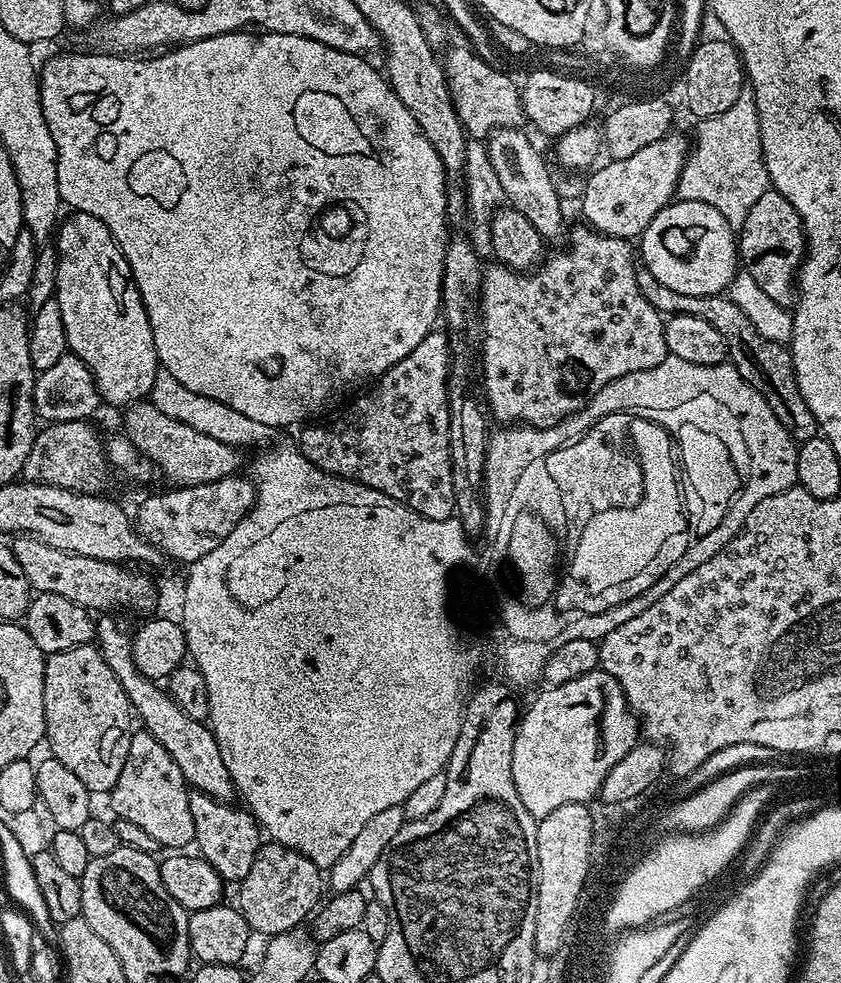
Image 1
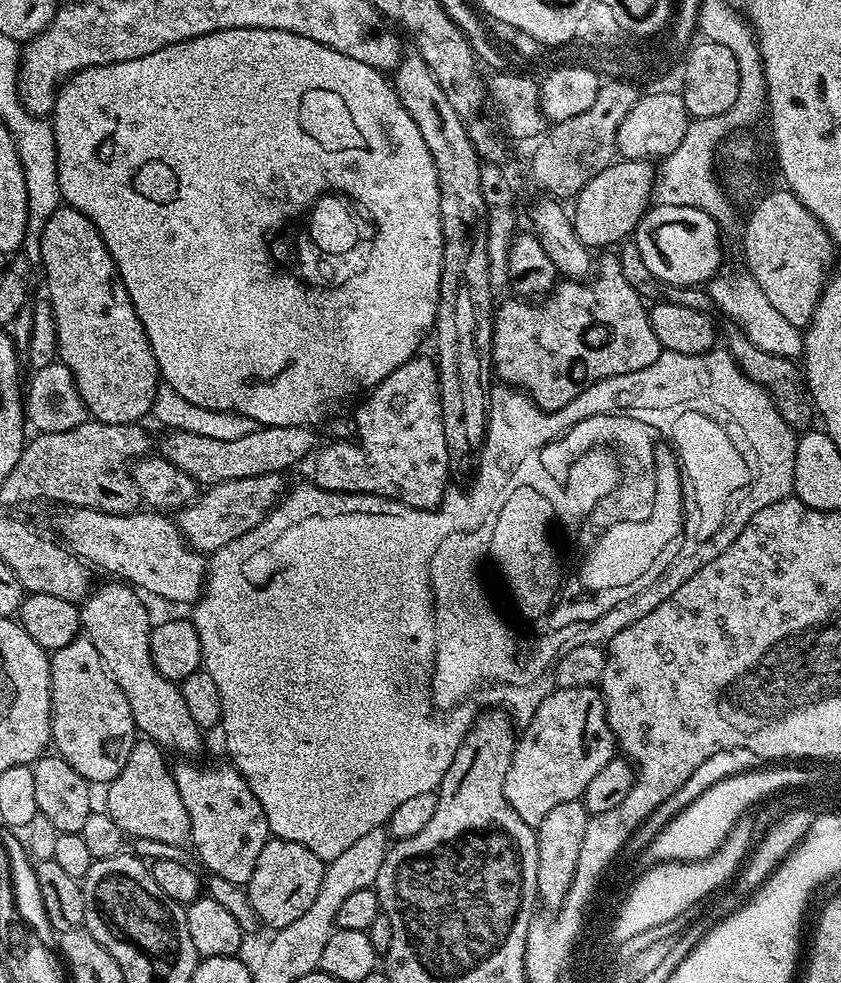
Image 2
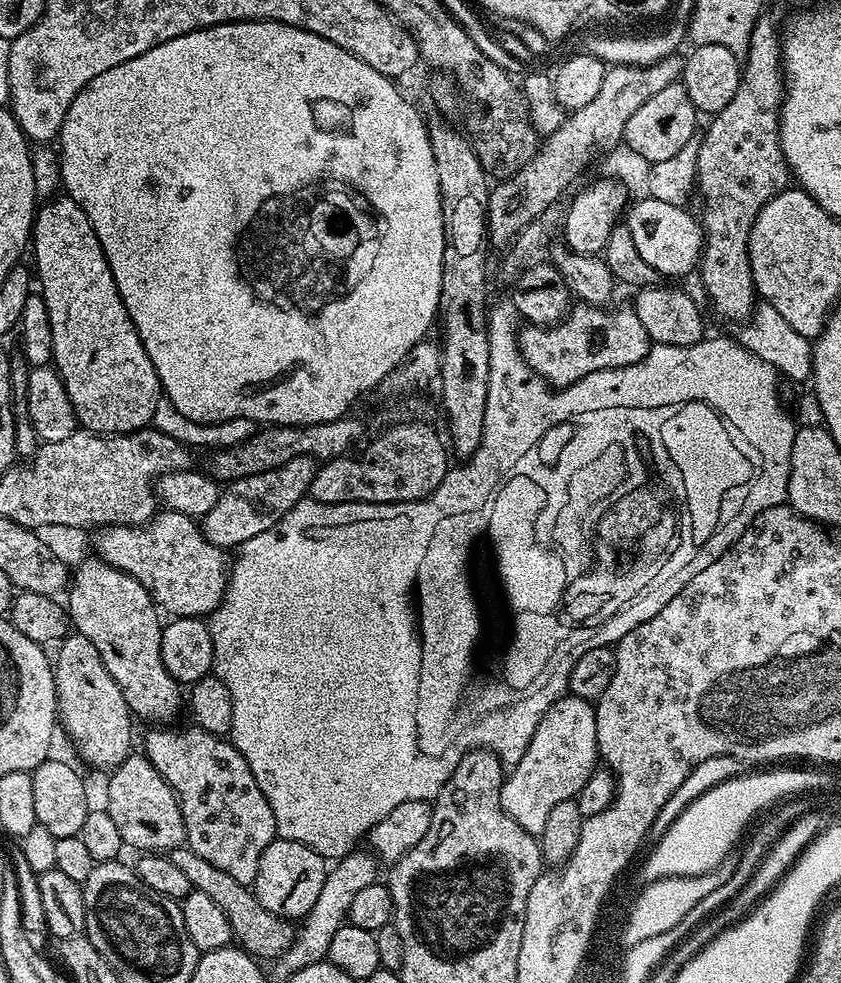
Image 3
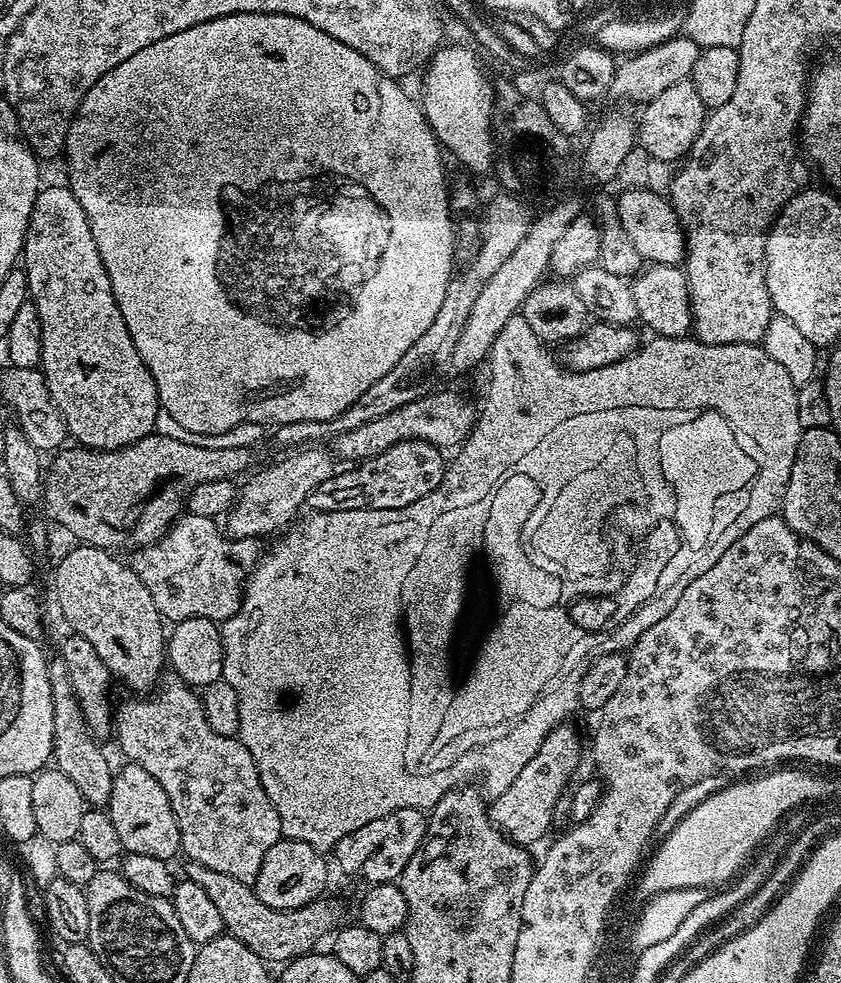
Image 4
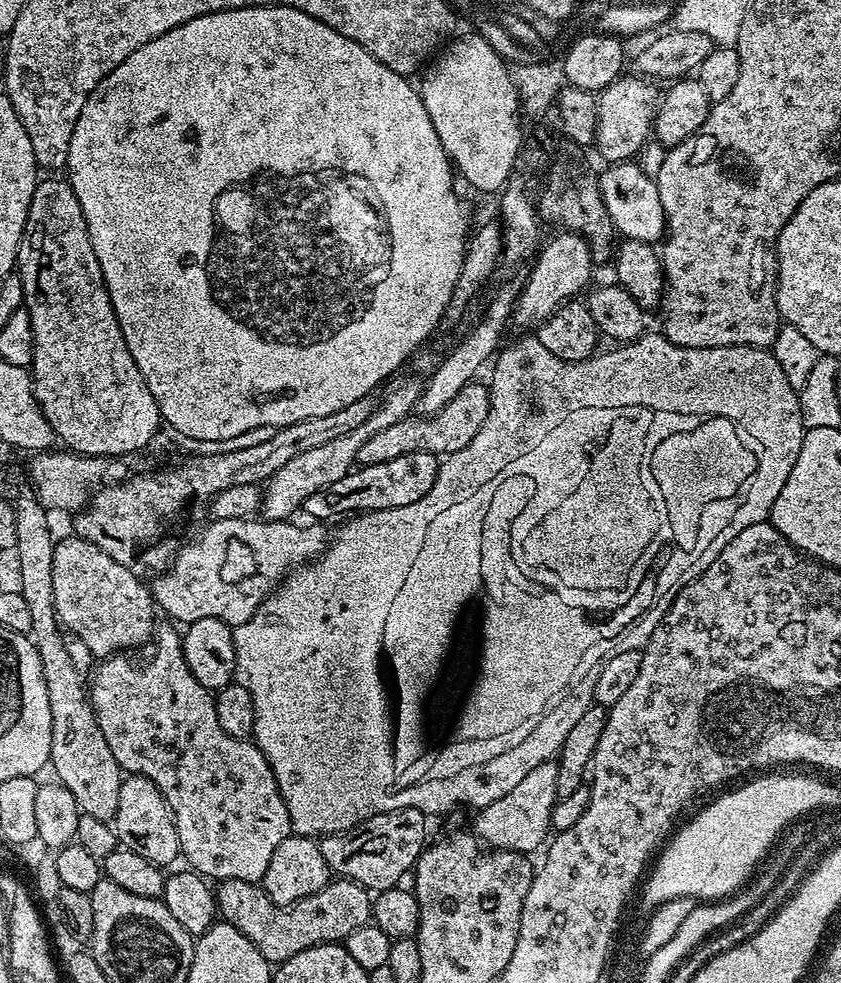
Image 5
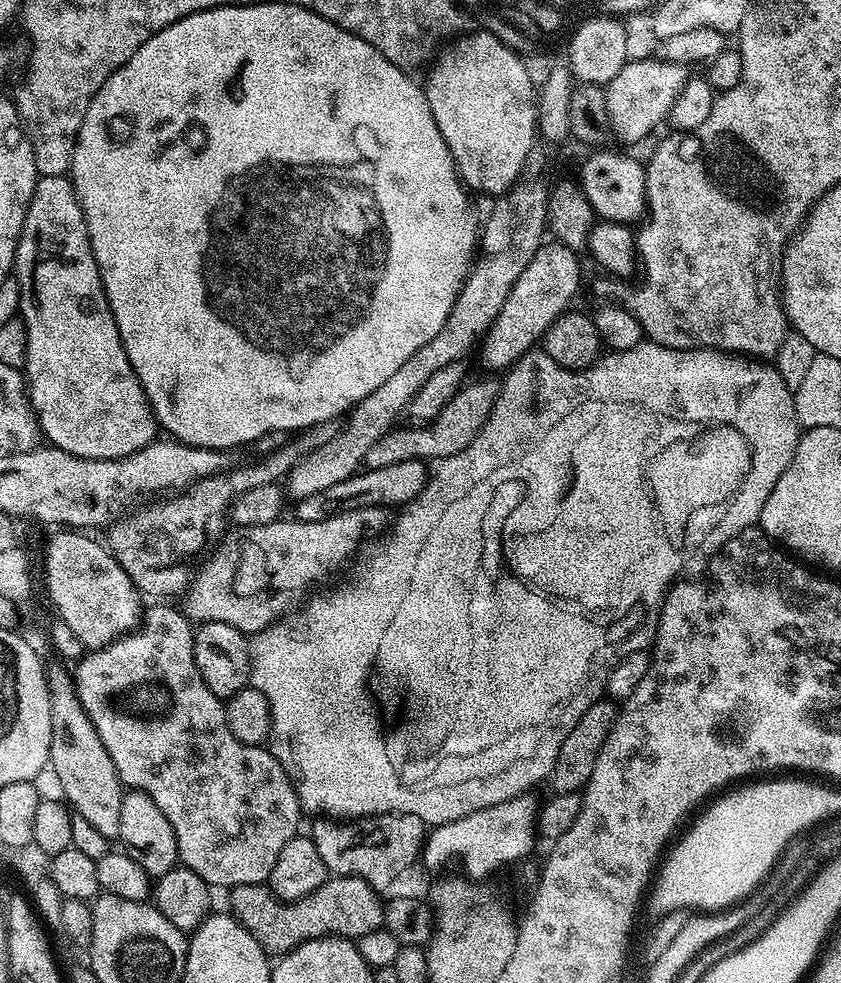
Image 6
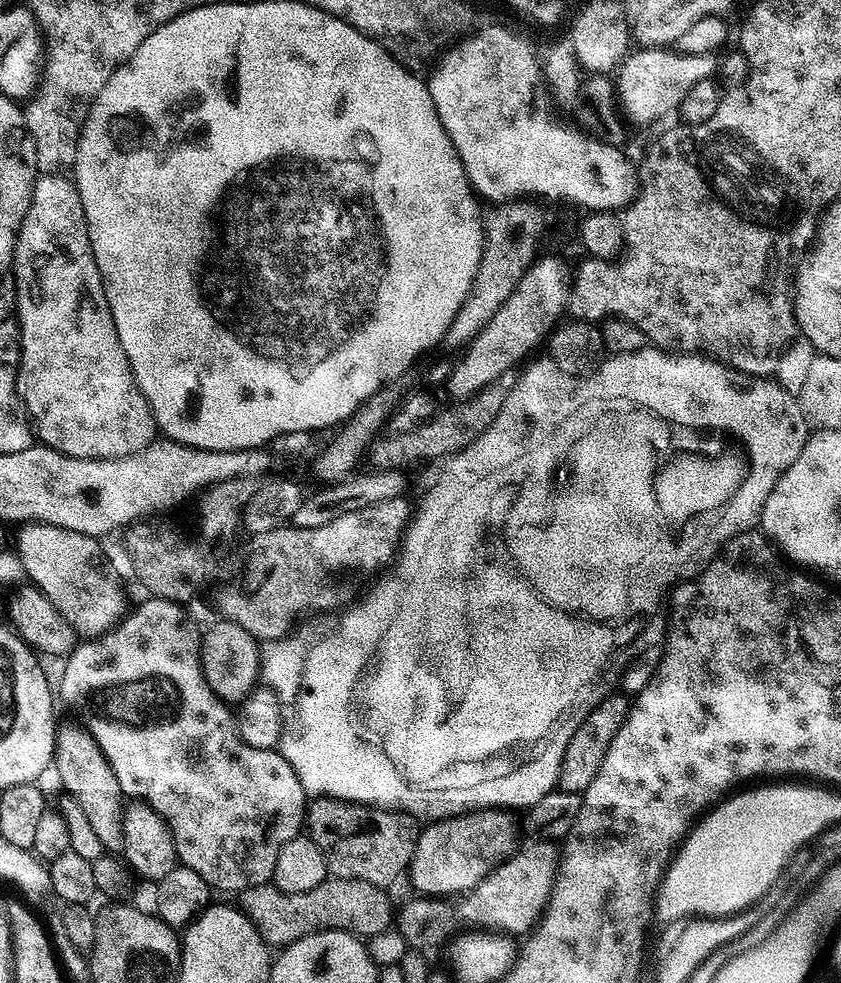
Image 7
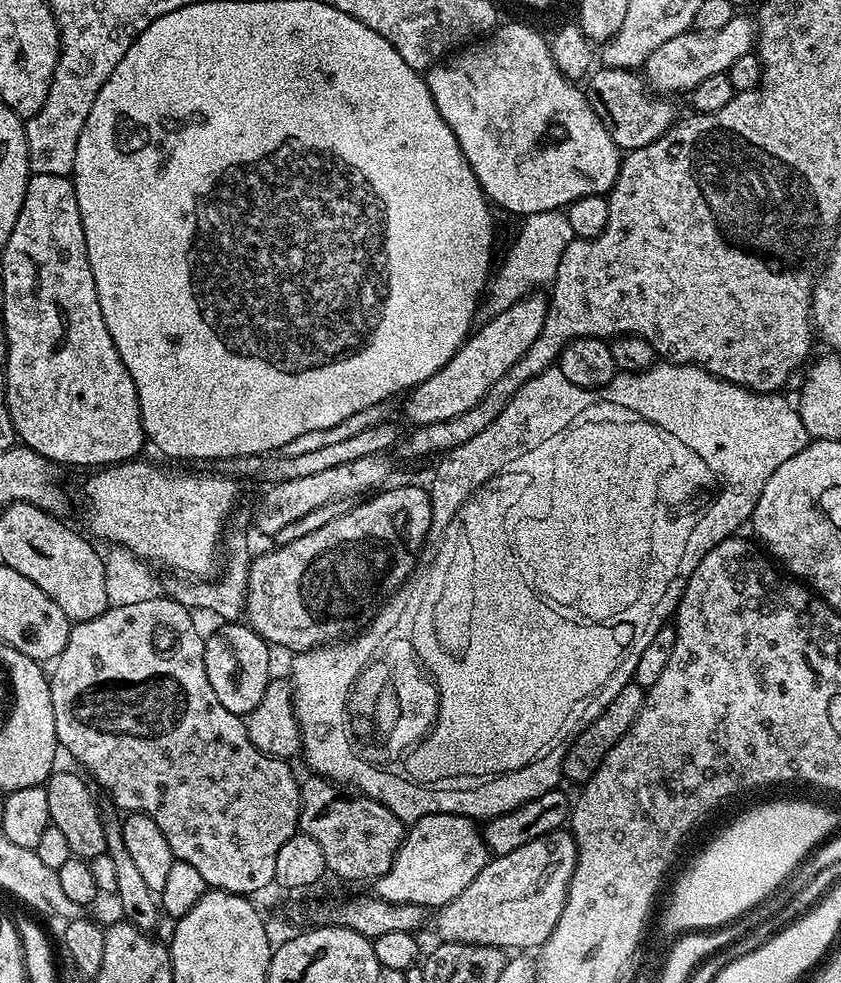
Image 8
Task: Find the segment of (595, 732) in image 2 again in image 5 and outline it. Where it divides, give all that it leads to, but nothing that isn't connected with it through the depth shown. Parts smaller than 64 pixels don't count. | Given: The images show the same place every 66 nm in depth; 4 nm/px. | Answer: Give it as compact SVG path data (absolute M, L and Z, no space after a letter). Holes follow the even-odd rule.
M541 762L538 766L534 766L534 770L530 770L530 774L526 774L526 778L522 778L522 782L518 782L510 791L497 795L475 813L475 835L489 849L532 854L540 843L543 845L549 839L552 808L557 802L556 767L555 763Z

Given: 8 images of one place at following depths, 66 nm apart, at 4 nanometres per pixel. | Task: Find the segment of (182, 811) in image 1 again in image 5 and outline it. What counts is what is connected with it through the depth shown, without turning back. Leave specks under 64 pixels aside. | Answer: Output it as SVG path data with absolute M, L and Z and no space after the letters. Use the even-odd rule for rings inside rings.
M125 775L118 795L118 808L114 819L116 839L123 847L142 854L150 862L168 866L172 859L180 856L180 839L176 829L176 819L172 817L166 798L145 776Z

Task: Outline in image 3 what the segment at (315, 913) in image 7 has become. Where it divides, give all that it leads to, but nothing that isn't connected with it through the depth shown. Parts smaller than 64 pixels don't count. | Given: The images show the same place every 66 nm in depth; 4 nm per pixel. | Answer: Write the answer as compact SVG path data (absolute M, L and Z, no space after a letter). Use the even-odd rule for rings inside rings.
M181 846L168 853L171 861L182 874L186 874L193 889L209 895L222 910L226 911L235 941L254 958L274 960L282 955L286 949L296 941L296 928L293 921L283 916L271 915L260 902L257 901L255 891L247 884L235 881L230 874L223 873L210 862L194 854L192 848Z

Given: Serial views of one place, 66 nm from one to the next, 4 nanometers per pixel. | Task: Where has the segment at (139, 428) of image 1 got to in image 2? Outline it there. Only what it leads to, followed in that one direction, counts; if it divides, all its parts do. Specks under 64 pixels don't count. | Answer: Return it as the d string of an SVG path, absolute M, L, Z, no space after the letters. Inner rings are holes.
M256 426L250 434L245 436L219 440L206 438L206 434L172 430L167 433L168 437L161 444L159 441L158 452L178 470L188 474L197 485L211 486L222 482L234 482L238 478L265 476L271 472L287 473L287 468L292 468L299 460L306 459L308 455L309 459L313 455L317 444L316 436L312 432L315 431L308 426L286 426L285 428Z

